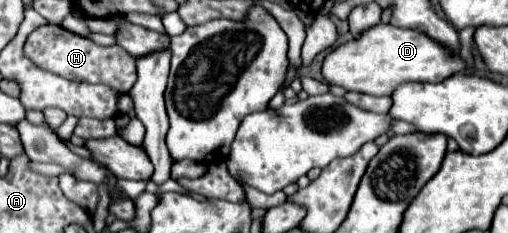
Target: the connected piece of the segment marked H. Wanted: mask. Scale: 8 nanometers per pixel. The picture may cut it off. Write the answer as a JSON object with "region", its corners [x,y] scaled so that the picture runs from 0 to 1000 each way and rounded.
{"region":[[[85,107],[53,159],[49,245],[57,245],[73,288],[120,322],[140,348],[171,348],[171,356],[203,356],[234,399],[250,399],[270,348],[266,253],[234,193],[199,202],[171,159],[156,159],[116,107]]]}

